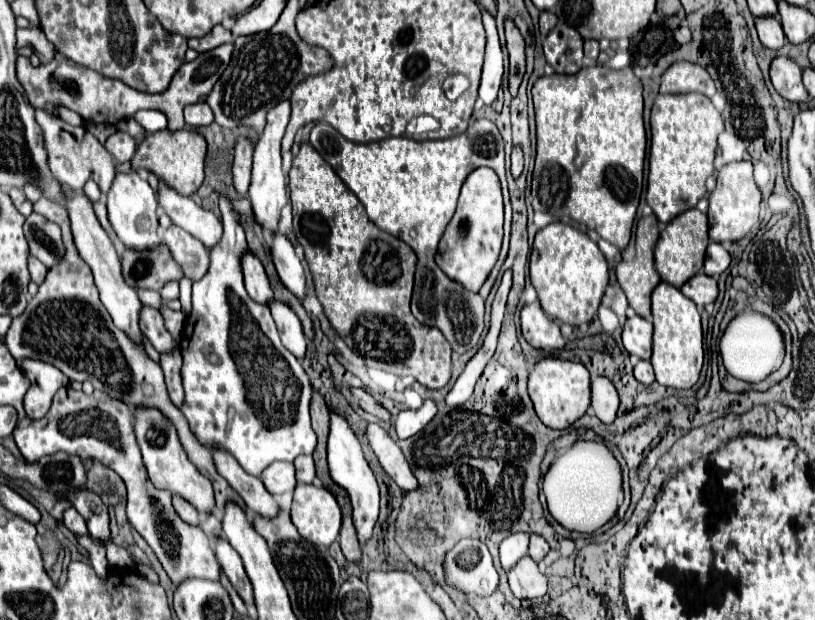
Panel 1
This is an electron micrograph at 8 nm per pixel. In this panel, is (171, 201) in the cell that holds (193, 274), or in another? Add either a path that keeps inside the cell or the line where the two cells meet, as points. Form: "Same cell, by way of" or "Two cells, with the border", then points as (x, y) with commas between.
Two cells, with the border (173, 225), (179, 226), (209, 249)

